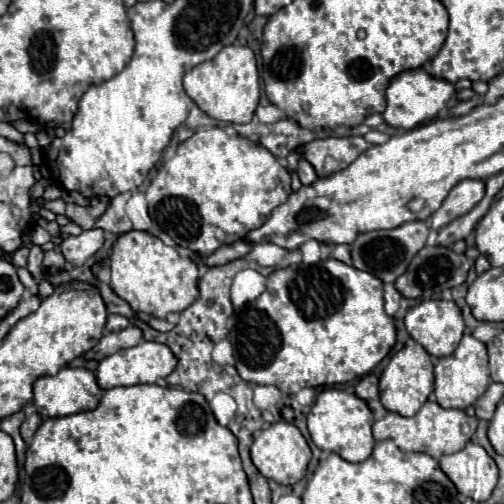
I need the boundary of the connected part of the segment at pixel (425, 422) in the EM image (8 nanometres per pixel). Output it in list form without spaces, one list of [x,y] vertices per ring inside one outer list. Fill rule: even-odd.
[[[379,399],[377,400],[378,402],[374,404],[369,402],[374,415],[373,437],[377,441],[393,439],[401,451],[421,451],[421,453],[431,455],[433,459],[439,459],[447,453],[461,451],[467,445],[467,441],[471,441],[471,437],[475,435],[475,429],[477,429],[477,417],[471,417],[461,409],[443,409],[435,401],[427,401],[419,409],[417,415],[403,417],[399,413],[387,411]]]

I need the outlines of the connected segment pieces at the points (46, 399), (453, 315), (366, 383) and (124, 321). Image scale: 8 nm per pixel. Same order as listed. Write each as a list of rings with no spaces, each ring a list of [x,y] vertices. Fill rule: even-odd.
[[[63,367],[57,375],[45,375],[39,377],[33,383],[33,405],[37,407],[37,413],[47,419],[47,417],[65,417],[81,411],[95,409],[103,397],[103,389],[99,389],[95,381],[95,373],[85,369],[85,367]]]
[[[421,301],[405,315],[409,335],[421,343],[429,355],[447,357],[459,345],[465,321],[455,301]]]
[[[365,375],[363,379],[359,379],[359,383],[355,385],[355,393],[365,399],[365,401],[371,401],[371,399],[377,399],[379,397],[379,377],[377,375]]]
[[[109,315],[105,327],[107,327],[107,331],[121,331],[121,329],[125,329],[129,325],[131,323],[129,323],[127,317],[123,317],[123,315]]]

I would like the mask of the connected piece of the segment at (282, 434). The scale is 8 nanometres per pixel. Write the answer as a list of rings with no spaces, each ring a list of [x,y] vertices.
[[[281,421],[281,423],[269,425],[265,431],[261,431],[255,437],[253,447],[251,447],[251,459],[263,477],[273,479],[281,485],[295,485],[297,481],[305,477],[305,471],[311,459],[311,449],[305,437],[301,435],[301,431],[293,423]]]

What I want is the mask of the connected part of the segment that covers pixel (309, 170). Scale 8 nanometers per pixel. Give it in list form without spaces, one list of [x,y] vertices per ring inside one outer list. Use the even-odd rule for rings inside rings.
[[[299,159],[297,175],[299,175],[299,179],[301,179],[303,185],[311,185],[315,181],[315,171],[313,171],[313,167],[305,159]]]

